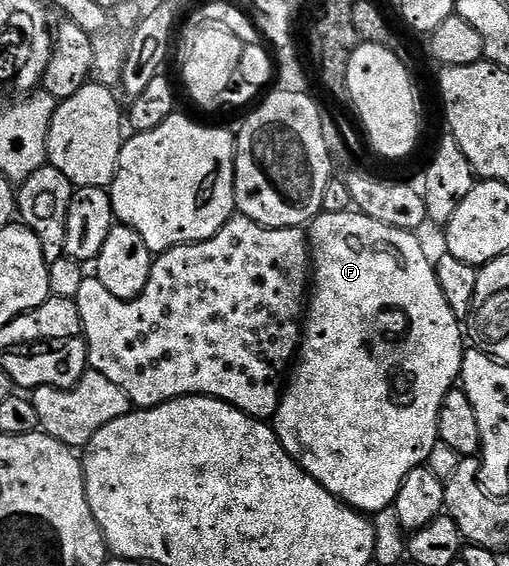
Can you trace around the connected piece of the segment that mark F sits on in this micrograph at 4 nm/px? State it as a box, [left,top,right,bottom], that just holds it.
[273,209,465,513]

